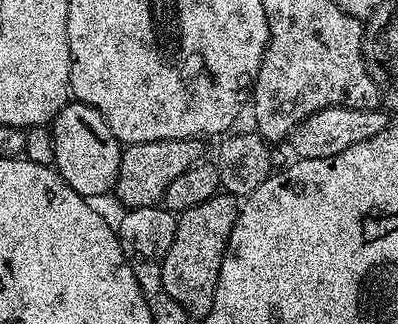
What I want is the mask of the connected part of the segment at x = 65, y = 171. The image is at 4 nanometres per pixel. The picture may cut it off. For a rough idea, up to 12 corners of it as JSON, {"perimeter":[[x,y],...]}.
{"perimeter":[[74,99],[55,115],[53,168],[87,199],[118,182],[123,146]]}

